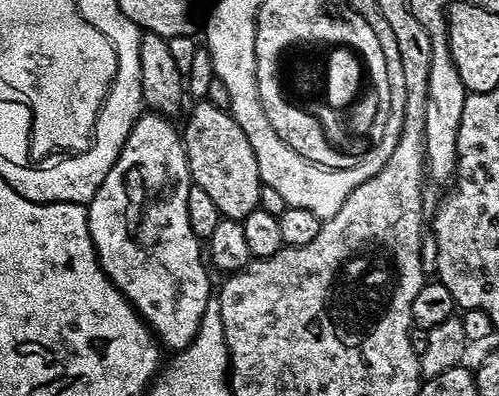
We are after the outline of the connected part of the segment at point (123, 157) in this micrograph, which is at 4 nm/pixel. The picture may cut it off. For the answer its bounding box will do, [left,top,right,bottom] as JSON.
[87,112,211,351]

